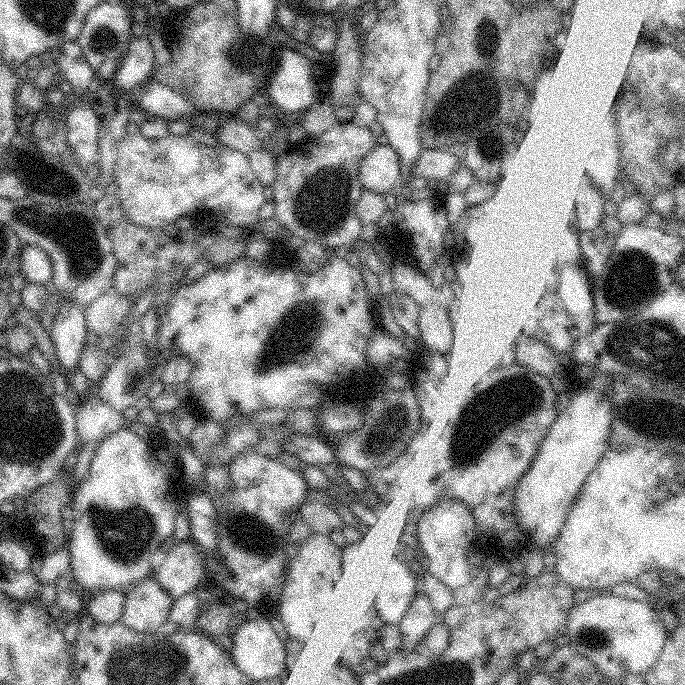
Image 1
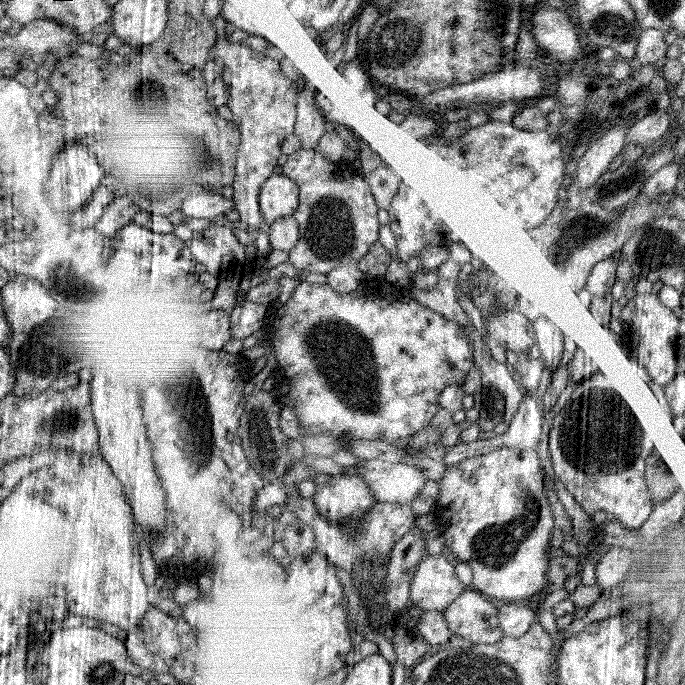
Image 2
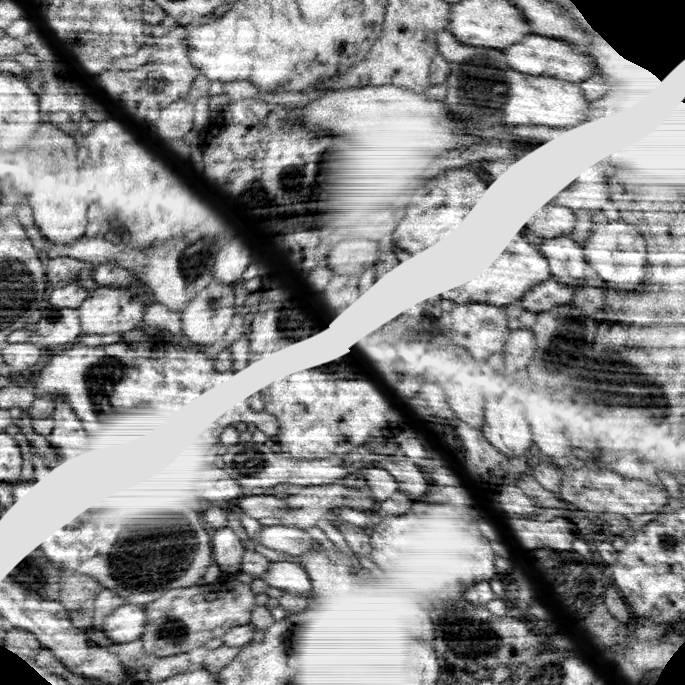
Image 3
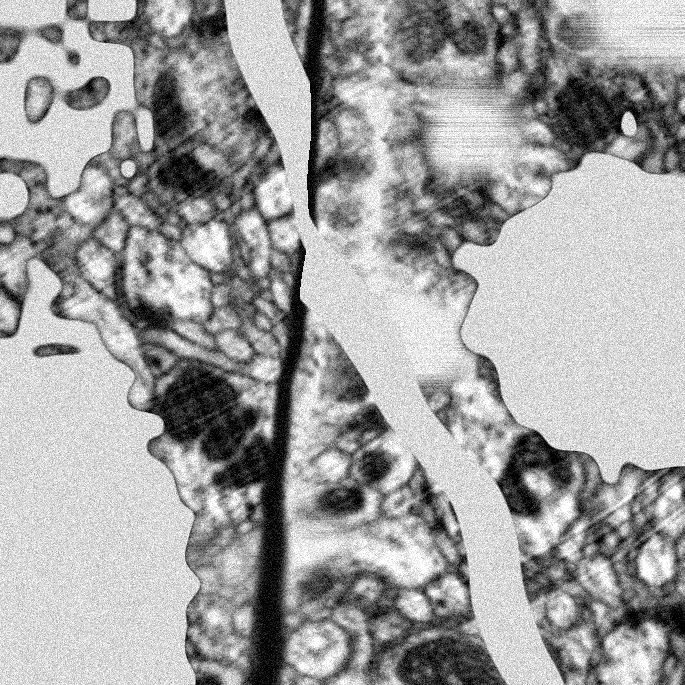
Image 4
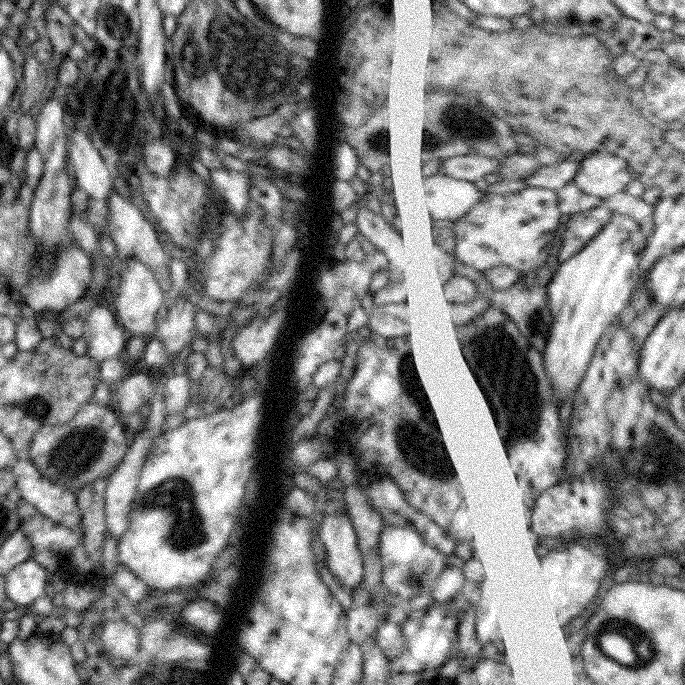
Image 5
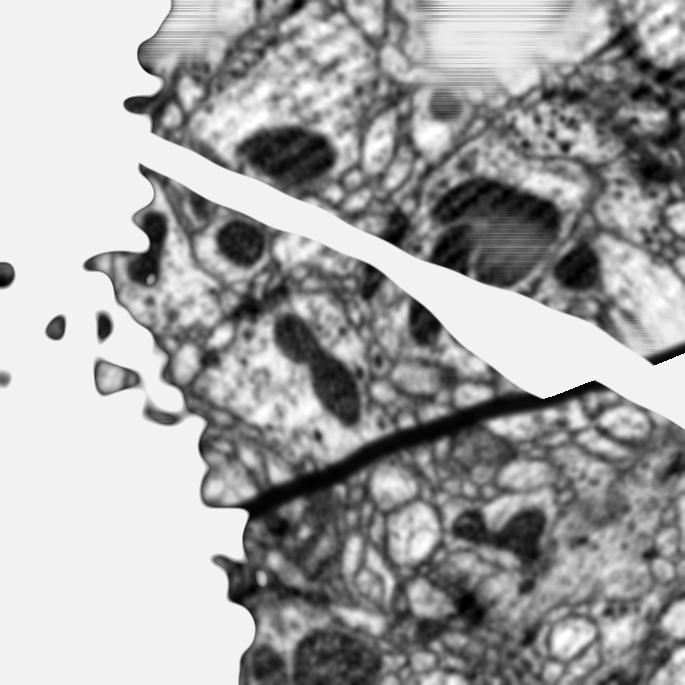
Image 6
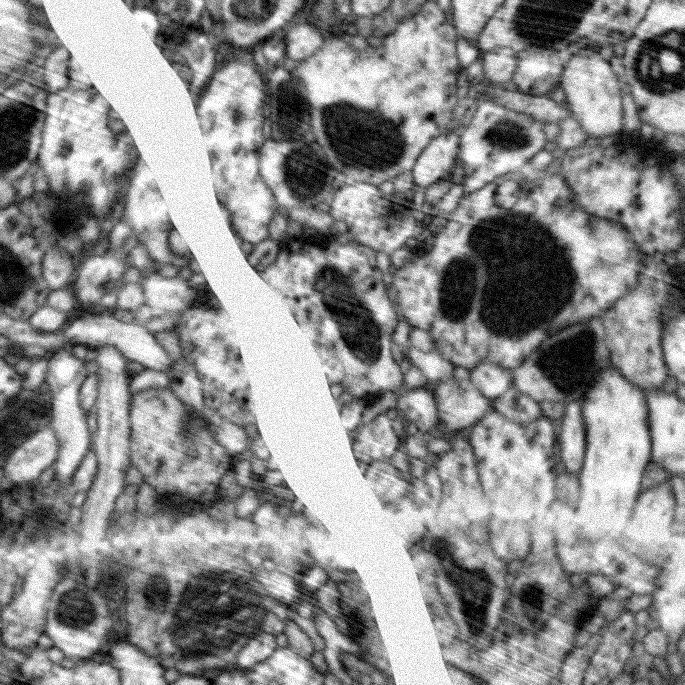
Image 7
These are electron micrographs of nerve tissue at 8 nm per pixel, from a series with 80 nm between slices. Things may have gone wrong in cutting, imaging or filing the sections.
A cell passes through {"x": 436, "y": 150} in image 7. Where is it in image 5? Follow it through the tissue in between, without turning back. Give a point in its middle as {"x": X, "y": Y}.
{"x": 342, "y": 559}

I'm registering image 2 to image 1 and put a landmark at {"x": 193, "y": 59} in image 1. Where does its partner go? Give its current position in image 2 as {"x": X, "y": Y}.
{"x": 470, "y": 36}

